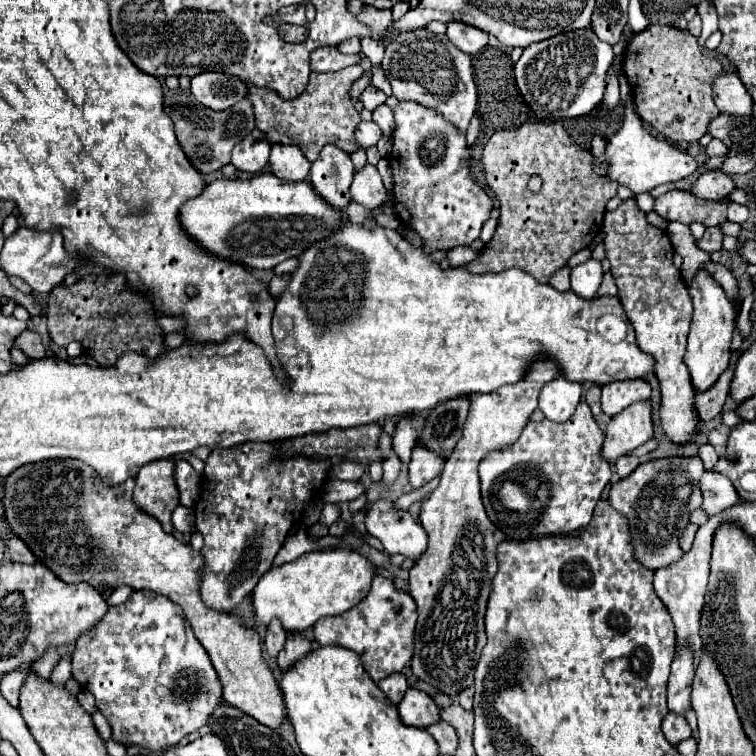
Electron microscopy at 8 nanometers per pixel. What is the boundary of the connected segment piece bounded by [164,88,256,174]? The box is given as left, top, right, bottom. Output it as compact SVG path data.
M164 88L164 110L174 122L174 128L176 128L176 134L178 134L178 142L184 148L188 160L202 174L210 174L210 172L216 172L222 166L226 166L230 162L232 148L238 142L242 142L242 138L256 128L254 108L252 108L248 96L244 96L238 104L234 104L228 110L214 112L214 110L210 110L206 106L196 104L196 100L194 100L190 90L182 90L182 88L168 90L168 88Z

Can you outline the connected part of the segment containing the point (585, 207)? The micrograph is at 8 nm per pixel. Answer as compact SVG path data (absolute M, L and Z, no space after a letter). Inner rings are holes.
M558 122L522 124L518 128L494 132L492 138L484 146L482 166L486 174L486 184L490 186L490 190L496 194L500 202L498 206L500 218L498 218L498 226L494 230L492 240L482 248L476 260L466 264L466 270L472 274L498 272L498 270L508 270L516 266L532 274L538 282L548 282L556 270L568 264L572 254L586 248L598 236L602 228L604 212L606 212L606 202L616 196L616 188L618 188L614 180L600 178L590 170L590 152L574 144L572 138L562 128L562 124ZM534 174L546 178L538 194L530 192L526 186L530 176Z

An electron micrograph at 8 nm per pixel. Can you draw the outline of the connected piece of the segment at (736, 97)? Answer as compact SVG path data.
M722 72L722 76L716 78L714 102L720 112L728 112L730 116L752 116L754 112L754 102L736 74Z

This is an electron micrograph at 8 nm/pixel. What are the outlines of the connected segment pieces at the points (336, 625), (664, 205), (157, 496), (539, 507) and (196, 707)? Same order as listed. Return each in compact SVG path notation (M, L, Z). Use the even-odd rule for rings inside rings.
M380 574L374 576L370 592L348 612L332 618L322 618L314 624L314 640L318 646L342 646L354 650L364 664L368 676L378 682L392 672L402 672L414 652L416 604L408 592L396 590L394 580Z
M670 190L664 196L656 198L654 210L664 220L676 220L682 224L702 222L704 226L718 226L728 220L726 210L730 204L730 198L708 202L686 190Z
M172 460L146 464L136 476L136 488L132 496L136 508L146 512L148 516L154 516L166 532L174 530L170 514L180 504L178 490L172 480L172 468Z
M586 402L578 404L570 420L556 424L550 420L528 422L520 438L500 452L492 452L480 464L482 500L490 520L506 534L508 540L534 540L542 536L564 536L582 530L590 520L594 506L600 500L604 486L610 482L610 464L602 456L604 434L590 414Z
M136 590L124 604L110 606L104 620L92 632L78 638L72 652L72 676L94 694L96 708L112 726L112 740L126 748L140 746L148 752L164 752L188 734L198 732L222 702L218 674L184 620L182 608L150 590Z

